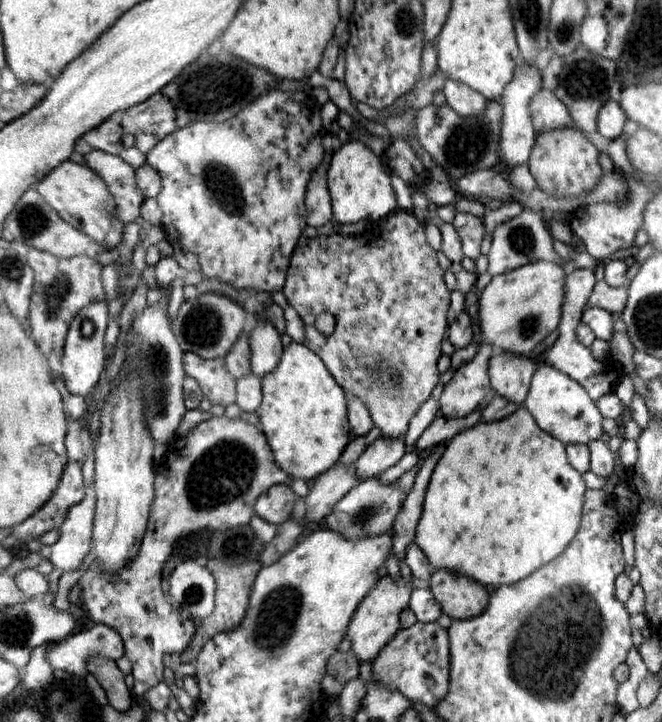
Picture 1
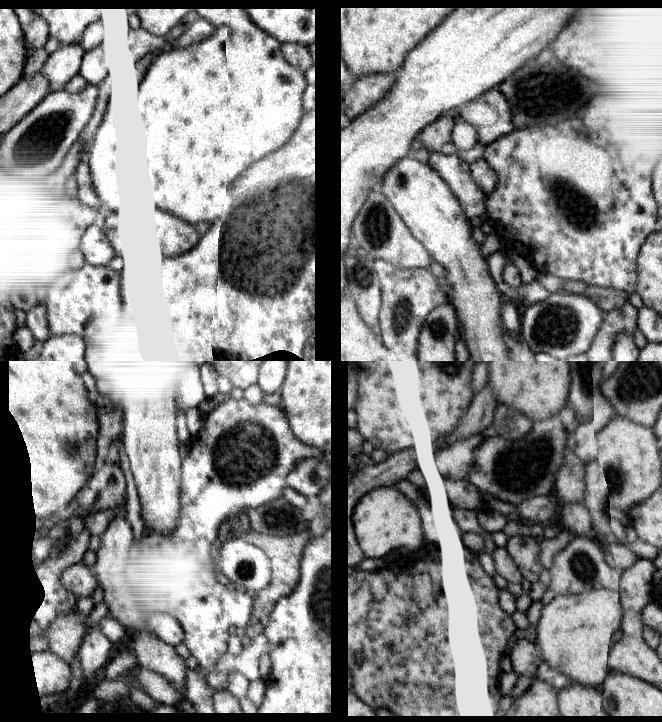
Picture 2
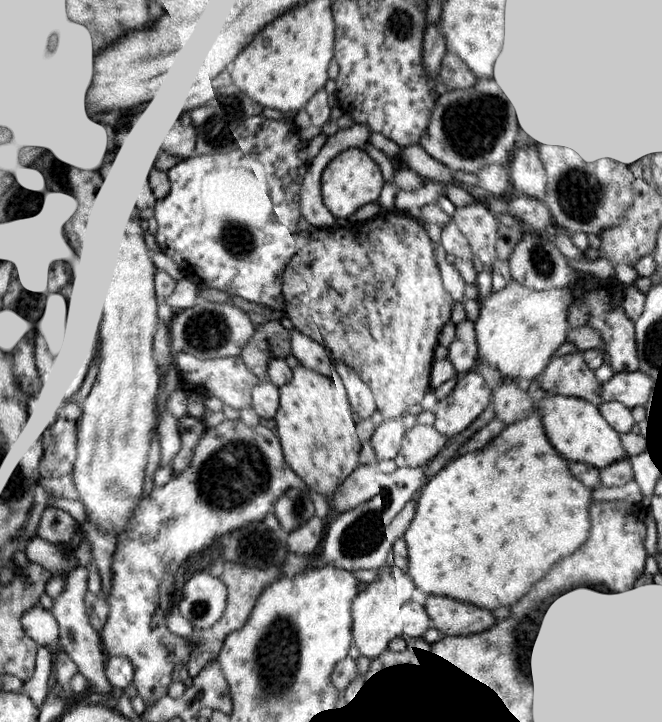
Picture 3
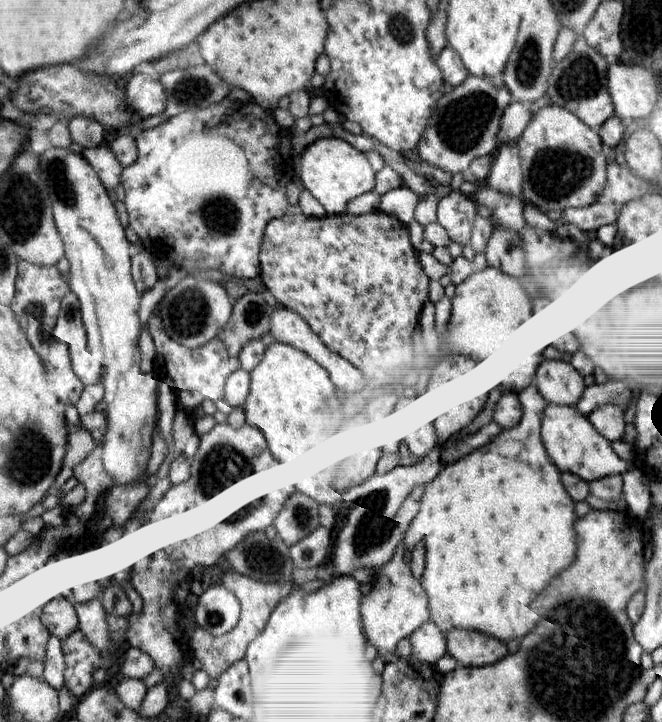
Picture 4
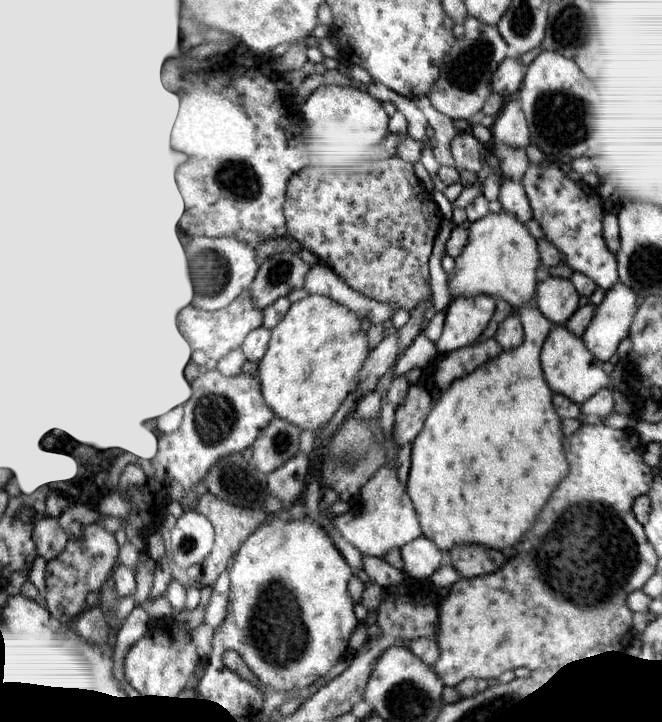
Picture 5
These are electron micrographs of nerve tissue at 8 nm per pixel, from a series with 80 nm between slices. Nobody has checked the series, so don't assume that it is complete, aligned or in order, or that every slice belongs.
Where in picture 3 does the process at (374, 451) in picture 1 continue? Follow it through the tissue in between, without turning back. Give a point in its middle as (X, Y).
(386, 442)

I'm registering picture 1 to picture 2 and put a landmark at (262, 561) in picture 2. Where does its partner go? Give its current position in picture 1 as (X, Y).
(210, 589)

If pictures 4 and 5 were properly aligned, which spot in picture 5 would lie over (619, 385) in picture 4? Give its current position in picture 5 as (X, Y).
(618, 299)

